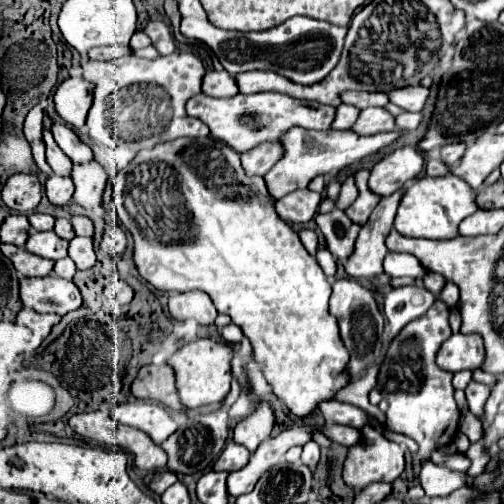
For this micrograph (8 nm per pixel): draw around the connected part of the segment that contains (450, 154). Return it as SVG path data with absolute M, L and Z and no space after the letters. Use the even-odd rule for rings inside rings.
M449 144L449 146L443 146L441 148L441 160L447 164L447 166L455 166L459 162L459 158L463 156L465 152L465 144Z

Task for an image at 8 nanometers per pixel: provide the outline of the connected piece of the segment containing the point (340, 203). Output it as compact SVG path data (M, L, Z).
M349 176L341 186L341 192L339 192L339 198L335 200L335 206L339 208L339 210L345 210L345 208L349 208L355 199L358 196L358 191L355 186L355 182L352 176Z

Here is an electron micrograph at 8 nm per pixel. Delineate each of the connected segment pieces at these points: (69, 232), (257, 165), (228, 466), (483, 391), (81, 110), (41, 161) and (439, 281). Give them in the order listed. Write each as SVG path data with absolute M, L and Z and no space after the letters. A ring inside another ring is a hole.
M59 218L55 222L55 232L63 238L63 240L73 240L75 238L75 232L73 232L73 226L67 218Z
M261 142L253 150L241 154L241 164L247 170L247 174L265 176L281 154L283 154L283 146L279 142Z
M227 442L225 450L221 452L221 456L217 458L215 462L215 470L225 470L225 472L233 472L233 470L239 470L243 468L243 464L247 464L247 456L249 456L249 450L243 448L243 444L237 444L237 442Z
M469 382L465 388L467 394L467 402L469 402L469 410L479 418L483 416L483 404L489 396L489 386L481 384L481 382Z
M67 78L55 90L55 110L71 126L81 128L85 124L87 112L93 102L93 88L85 78Z
M33 106L25 118L25 138L29 140L31 144L31 150L33 150L33 158L39 166L41 172L45 172L47 176L51 176L51 168L49 164L45 162L45 144L43 144L43 110L41 106Z
M429 271L426 272L422 281L424 287L435 295L438 295L446 284L446 280L441 274Z

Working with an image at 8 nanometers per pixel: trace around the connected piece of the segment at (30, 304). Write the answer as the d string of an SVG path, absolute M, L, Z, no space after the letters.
M53 273L45 278L21 278L21 300L25 308L59 316L81 306L79 288L71 280L63 280Z

